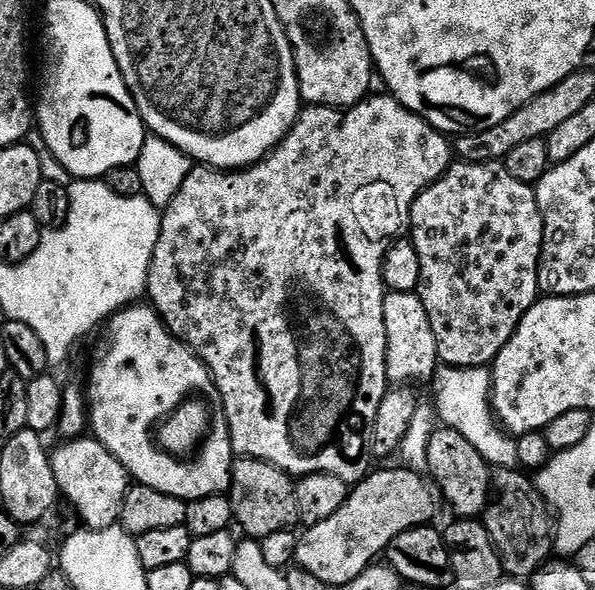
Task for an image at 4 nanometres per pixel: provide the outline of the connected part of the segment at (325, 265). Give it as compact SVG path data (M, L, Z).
M369 96L345 109L327 105L305 108L279 145L264 160L246 169L225 171L193 167L178 195L174 195L167 209L163 210L158 247L154 247L150 263L147 300L164 320L164 326L179 341L185 341L210 371L220 393L219 404L228 420L233 454L236 457L262 459L296 479L311 473L325 473L355 483L363 481L373 468L370 442L374 419L378 419L378 403L382 403L390 388L386 375L386 290L382 279L382 263L393 240L403 238L409 232L412 204L418 195L433 185L454 161L454 149L445 134L423 121L417 113L412 113L395 97L383 96Z

